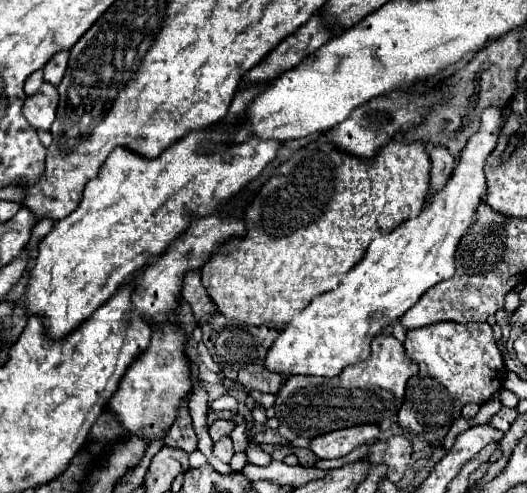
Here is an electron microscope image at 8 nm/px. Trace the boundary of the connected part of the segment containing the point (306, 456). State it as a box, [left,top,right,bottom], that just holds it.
[292,446,318,466]

